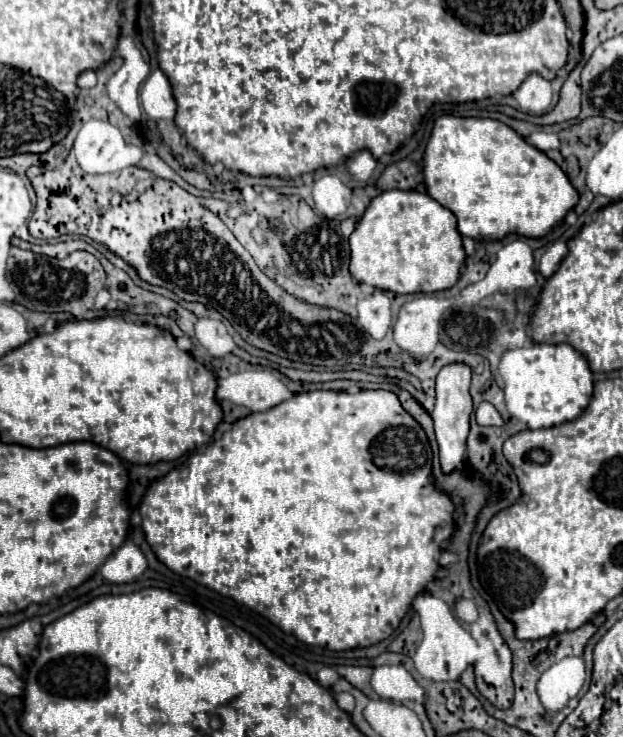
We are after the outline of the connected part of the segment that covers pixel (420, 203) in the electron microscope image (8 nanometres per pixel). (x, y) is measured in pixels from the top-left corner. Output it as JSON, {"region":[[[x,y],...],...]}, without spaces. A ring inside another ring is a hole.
{"region":[[[414,190],[380,192],[350,234],[350,274],[362,284],[396,294],[430,294],[452,288],[464,258],[454,214],[428,194]]]}

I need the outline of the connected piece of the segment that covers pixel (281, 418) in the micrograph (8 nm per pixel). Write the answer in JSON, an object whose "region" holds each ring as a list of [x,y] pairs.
{"region":[[[318,390],[318,392],[302,392],[302,394],[294,394],[290,400],[266,410],[266,412],[258,412],[258,414],[248,414],[246,418],[240,418],[232,424],[230,430],[226,430],[218,440],[214,440],[210,446],[206,446],[202,452],[194,452],[180,468],[174,468],[170,470],[166,476],[162,476],[160,480],[154,480],[152,484],[146,486],[146,492],[140,500],[140,516],[142,516],[142,530],[144,530],[144,536],[146,536],[146,542],[150,544],[150,548],[154,550],[154,554],[158,556],[158,560],[162,564],[166,564],[172,572],[180,574],[180,576],[186,576],[222,596],[228,596],[228,598],[234,598],[236,602],[248,606],[250,610],[258,612],[260,616],[264,616],[266,620],[270,620],[272,624],[276,624],[280,630],[284,630],[286,634],[292,634],[296,636],[300,642],[304,644],[310,644],[310,646],[322,646],[322,648],[328,648],[328,650],[352,650],[352,648],[362,648],[362,646],[372,646],[384,638],[388,638],[400,624],[400,620],[406,616],[406,612],[410,610],[410,602],[426,590],[428,582],[434,580],[434,574],[436,570],[440,568],[438,566],[438,558],[440,558],[440,544],[444,540],[448,540],[452,536],[452,530],[454,530],[454,502],[450,496],[438,492],[432,484],[432,476],[430,476],[430,468],[432,468],[432,450],[428,450],[428,444],[422,442],[426,440],[426,434],[422,430],[422,426],[418,426],[418,422],[414,422],[414,418],[410,418],[410,414],[406,414],[406,410],[402,408],[400,400],[396,394],[388,392],[388,390],[360,390],[356,394],[348,394],[348,392],[324,392],[324,390]]]}

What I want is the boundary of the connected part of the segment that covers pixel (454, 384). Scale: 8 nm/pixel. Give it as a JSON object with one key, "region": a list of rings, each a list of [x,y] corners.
{"region":[[[462,364],[444,366],[436,378],[436,406],[432,412],[436,440],[440,446],[440,464],[442,472],[450,474],[464,466],[466,454],[466,438],[470,430],[470,414],[472,414],[472,398],[470,398],[470,368]]]}

